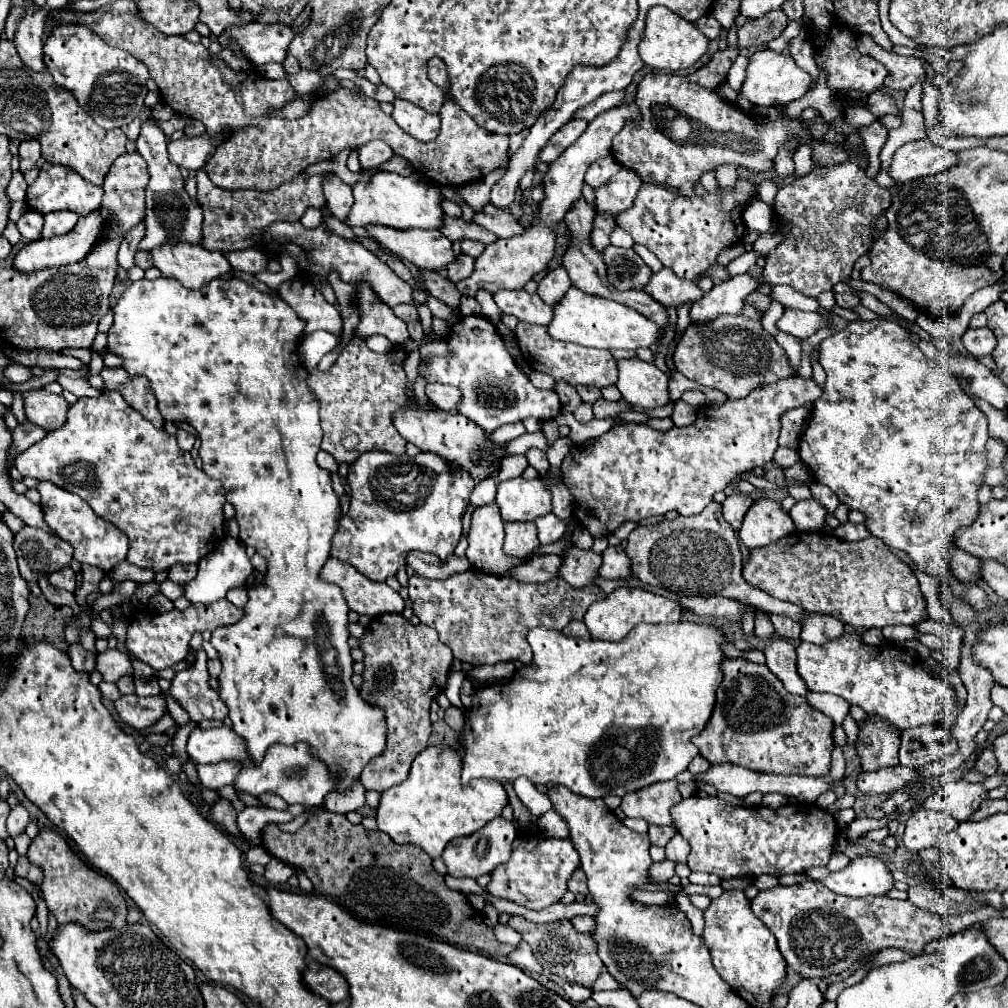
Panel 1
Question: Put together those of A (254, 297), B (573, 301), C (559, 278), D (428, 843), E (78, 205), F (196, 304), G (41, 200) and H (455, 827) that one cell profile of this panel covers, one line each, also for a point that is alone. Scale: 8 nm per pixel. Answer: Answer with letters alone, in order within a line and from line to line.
A F
B
C
D H
E G

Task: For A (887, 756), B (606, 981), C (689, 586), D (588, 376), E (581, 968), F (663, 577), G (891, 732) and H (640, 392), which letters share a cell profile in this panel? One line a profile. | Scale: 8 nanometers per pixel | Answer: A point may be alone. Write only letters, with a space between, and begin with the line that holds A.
A G
B
C F
D
E
H

